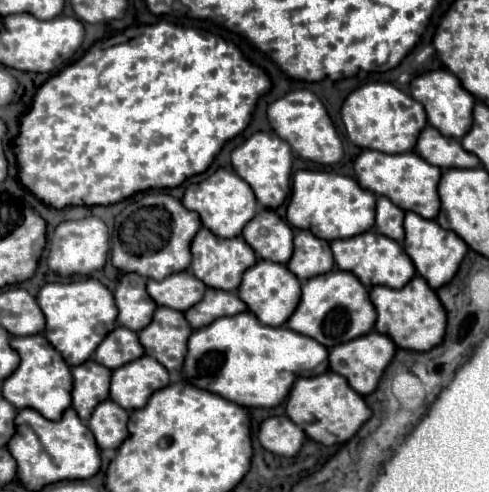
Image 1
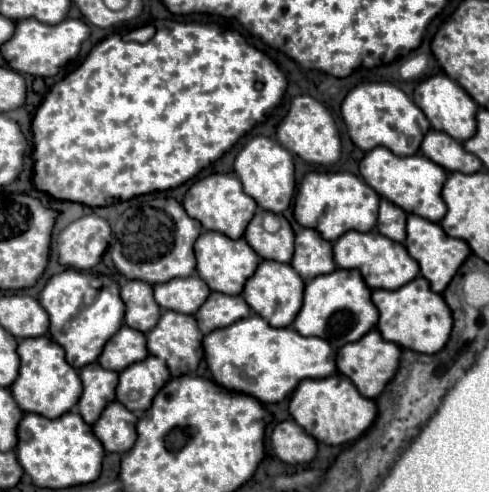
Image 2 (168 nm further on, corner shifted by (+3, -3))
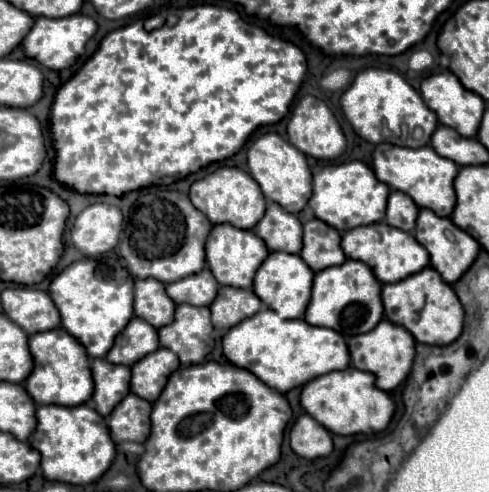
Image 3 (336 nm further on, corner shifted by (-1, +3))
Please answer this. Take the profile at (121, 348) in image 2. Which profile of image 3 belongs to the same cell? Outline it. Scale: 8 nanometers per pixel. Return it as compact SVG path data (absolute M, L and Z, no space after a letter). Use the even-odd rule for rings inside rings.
M131 318L131 322L125 326L123 332L115 338L113 348L107 352L107 360L111 364L123 364L133 366L143 356L155 352L159 348L159 336L157 328L147 324L145 320Z

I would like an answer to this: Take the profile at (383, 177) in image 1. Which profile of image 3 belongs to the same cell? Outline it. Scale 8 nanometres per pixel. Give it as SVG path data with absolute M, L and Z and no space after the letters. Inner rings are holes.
M379 144L373 150L373 170L379 180L383 180L389 188L407 192L419 204L419 208L429 208L437 216L451 216L455 208L455 190L453 180L457 176L457 164L453 160L443 160L431 146L423 148L401 148L393 144Z

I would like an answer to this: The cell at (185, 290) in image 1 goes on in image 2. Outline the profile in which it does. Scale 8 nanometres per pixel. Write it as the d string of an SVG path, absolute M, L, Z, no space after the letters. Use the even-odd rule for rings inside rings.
M197 276L173 278L155 286L155 302L163 310L175 310L183 314L195 314L209 296L209 286Z

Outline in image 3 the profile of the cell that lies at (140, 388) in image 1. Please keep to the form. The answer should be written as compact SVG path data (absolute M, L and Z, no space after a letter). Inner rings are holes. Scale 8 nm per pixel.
M159 348L131 366L131 392L147 402L155 402L171 372L179 368L179 358L169 348Z

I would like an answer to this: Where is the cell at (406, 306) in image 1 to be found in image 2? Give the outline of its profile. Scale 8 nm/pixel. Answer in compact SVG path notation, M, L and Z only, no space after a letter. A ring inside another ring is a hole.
M417 276L399 290L375 290L371 298L379 310L377 328L385 340L395 342L401 348L409 348L423 354L435 354L447 344L453 328L451 310L445 304L443 296L433 292L423 276Z

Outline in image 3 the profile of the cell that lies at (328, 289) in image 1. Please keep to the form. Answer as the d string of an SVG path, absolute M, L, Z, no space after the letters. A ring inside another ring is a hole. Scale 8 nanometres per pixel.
M345 260L339 266L325 268L315 274L311 302L305 312L307 324L335 328L335 332L343 336L357 336L375 328L375 324L383 318L381 304L381 282L373 276L371 268L359 260Z

